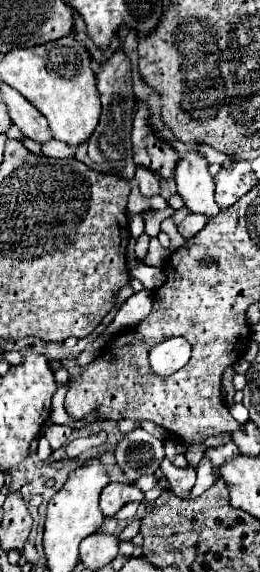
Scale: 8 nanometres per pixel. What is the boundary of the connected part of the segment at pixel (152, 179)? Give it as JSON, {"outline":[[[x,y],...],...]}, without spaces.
{"outline":[[[136,167],[136,183],[140,187],[140,193],[144,197],[152,197],[152,195],[160,195],[162,187],[160,187],[160,175],[152,173],[152,169],[144,169],[144,167]]]}

